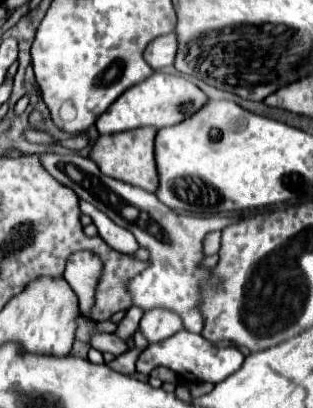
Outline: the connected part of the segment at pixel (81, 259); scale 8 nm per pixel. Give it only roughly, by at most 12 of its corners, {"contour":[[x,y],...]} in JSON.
{"contour":[[96,253],[68,257],[64,279],[80,299],[80,317],[90,309],[102,277]]}

